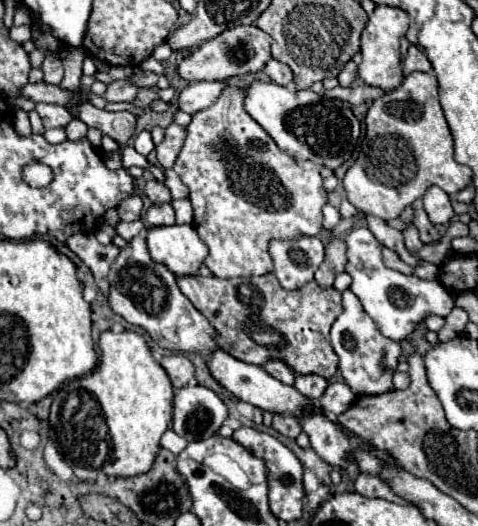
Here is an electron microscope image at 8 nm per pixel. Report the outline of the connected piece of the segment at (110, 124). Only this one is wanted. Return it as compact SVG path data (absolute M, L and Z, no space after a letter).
M82 106L78 110L78 118L88 126L96 126L102 134L112 136L118 144L126 144L136 132L136 116L130 112L108 112L98 110L96 106Z

